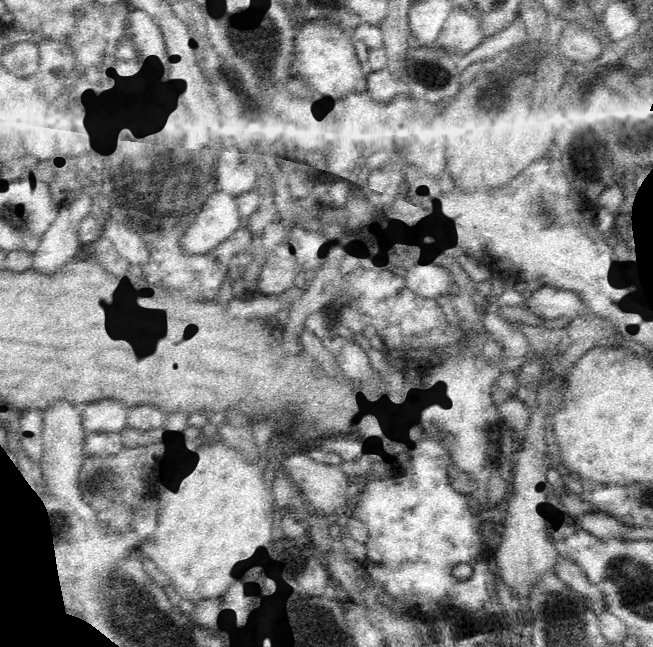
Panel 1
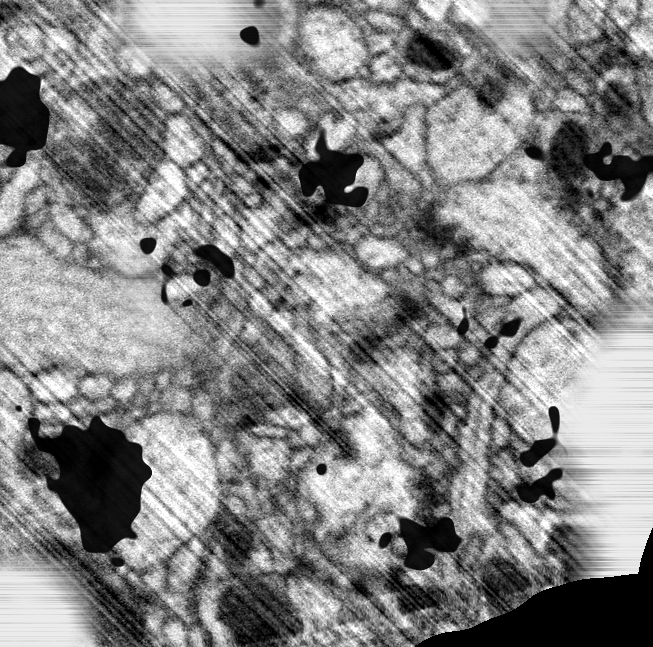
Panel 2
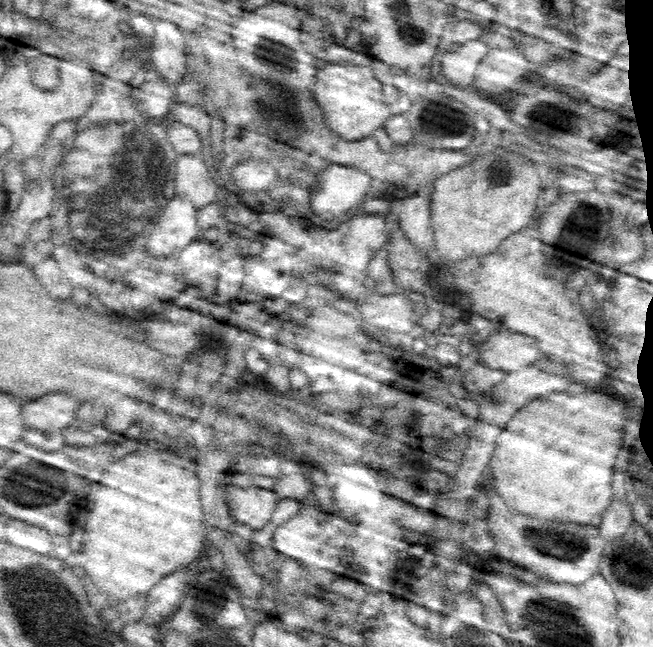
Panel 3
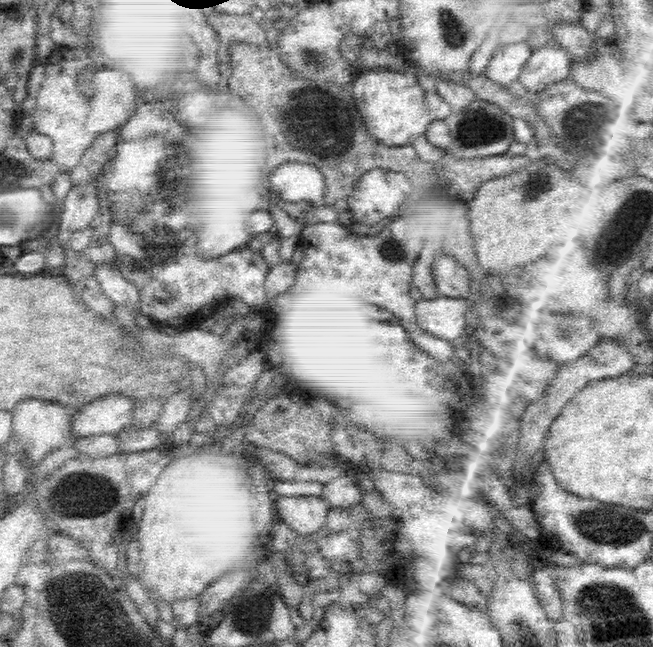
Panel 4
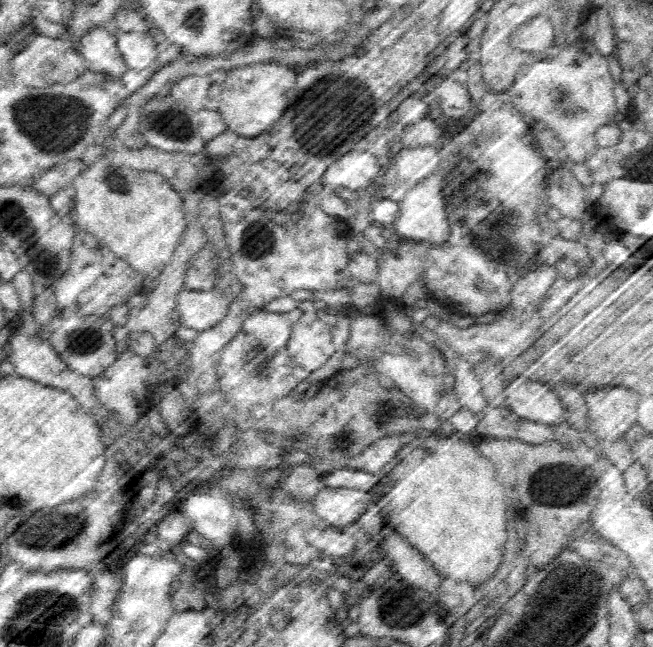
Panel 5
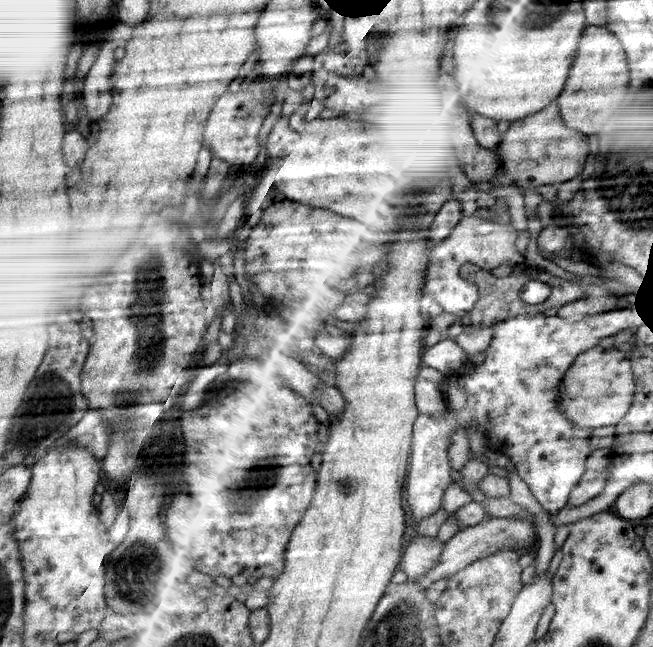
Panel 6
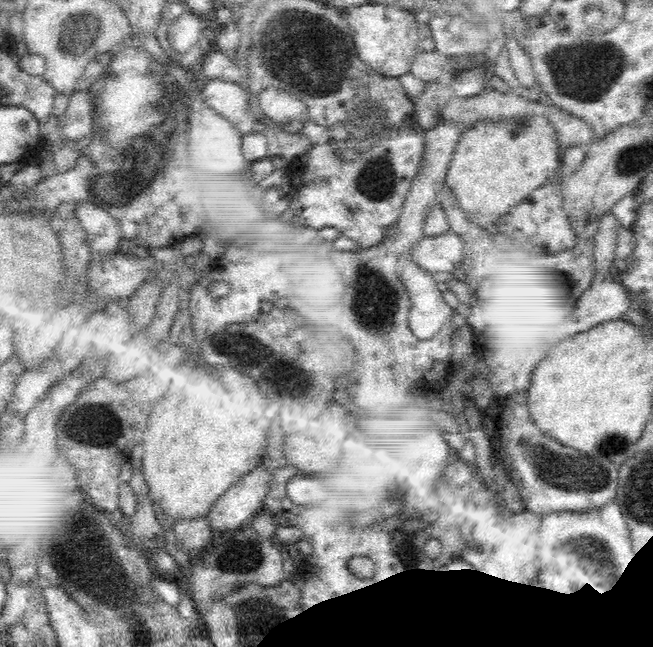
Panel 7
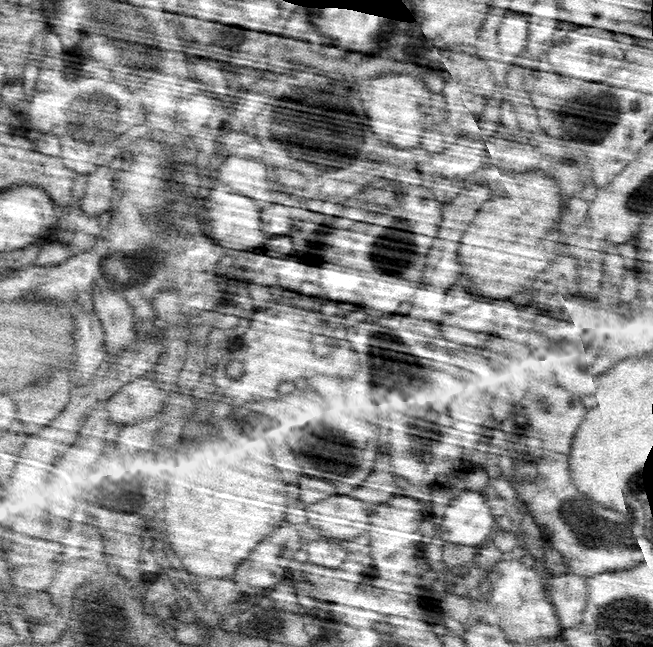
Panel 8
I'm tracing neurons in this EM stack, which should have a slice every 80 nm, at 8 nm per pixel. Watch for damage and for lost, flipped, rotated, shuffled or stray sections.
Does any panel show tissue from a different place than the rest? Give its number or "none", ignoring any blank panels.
6

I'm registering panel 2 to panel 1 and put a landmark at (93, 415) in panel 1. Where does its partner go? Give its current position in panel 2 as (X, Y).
(37, 389)

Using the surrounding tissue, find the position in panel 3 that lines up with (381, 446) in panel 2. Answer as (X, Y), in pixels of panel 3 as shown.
(363, 506)

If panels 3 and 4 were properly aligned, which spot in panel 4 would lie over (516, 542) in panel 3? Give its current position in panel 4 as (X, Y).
(568, 529)

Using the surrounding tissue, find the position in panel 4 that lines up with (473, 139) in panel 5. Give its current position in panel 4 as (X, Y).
(176, 148)

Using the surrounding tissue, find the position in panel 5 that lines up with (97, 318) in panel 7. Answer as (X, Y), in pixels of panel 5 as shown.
(532, 383)

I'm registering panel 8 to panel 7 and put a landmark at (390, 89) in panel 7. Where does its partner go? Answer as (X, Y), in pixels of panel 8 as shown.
(404, 162)

